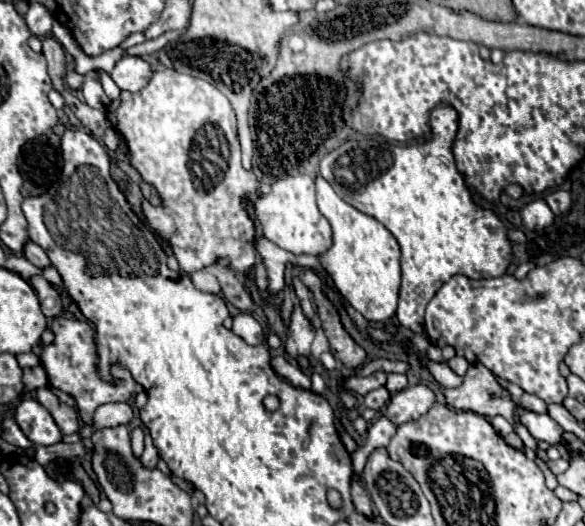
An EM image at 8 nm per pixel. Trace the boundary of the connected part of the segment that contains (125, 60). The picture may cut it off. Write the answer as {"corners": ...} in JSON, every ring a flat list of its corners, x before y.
{"corners":[[123,55,109,75,111,75,111,79,115,81,115,85,119,89,139,91,147,85,147,81,151,77,151,67,141,57]]}

